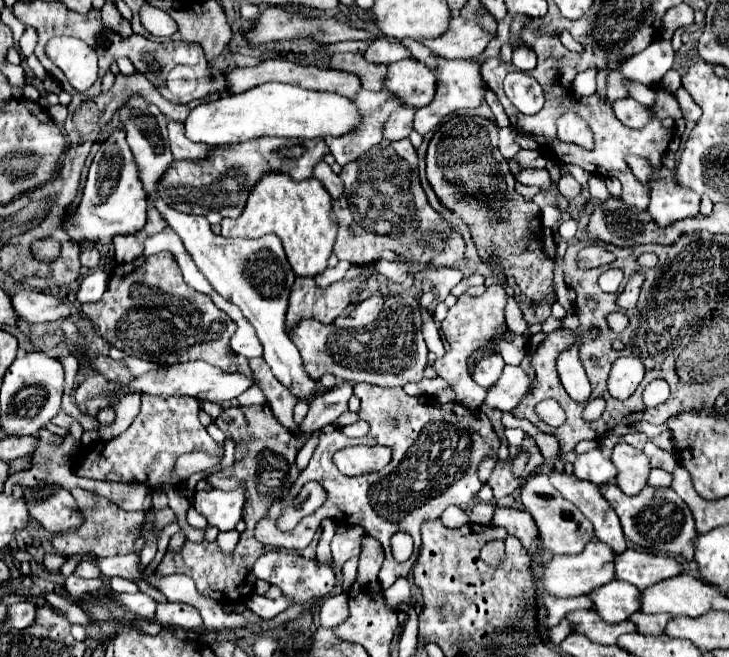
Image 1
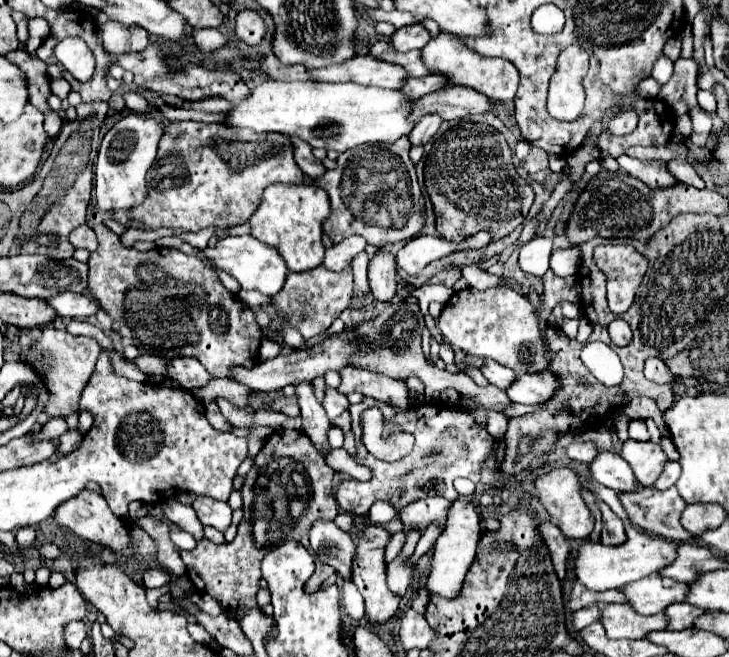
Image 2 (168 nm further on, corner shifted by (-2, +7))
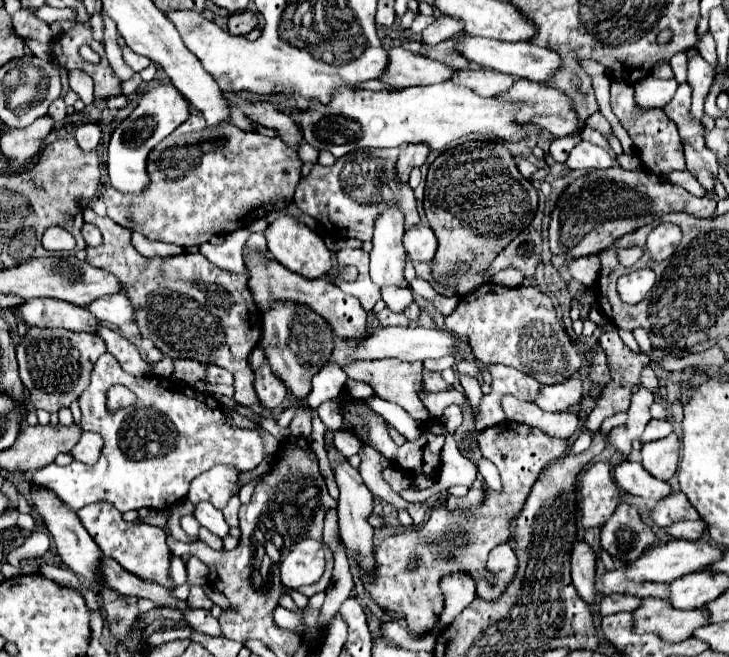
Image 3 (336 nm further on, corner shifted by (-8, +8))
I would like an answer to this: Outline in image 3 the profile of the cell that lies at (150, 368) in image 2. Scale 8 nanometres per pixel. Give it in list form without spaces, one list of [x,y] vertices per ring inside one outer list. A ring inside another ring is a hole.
[[[173,360],[173,380],[193,386],[205,374],[205,366],[195,360]]]

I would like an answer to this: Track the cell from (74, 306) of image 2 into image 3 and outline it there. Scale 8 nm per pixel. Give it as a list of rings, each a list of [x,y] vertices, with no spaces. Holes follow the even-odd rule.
[[[123,292],[95,298],[93,302],[87,304],[87,310],[99,320],[99,322],[111,322],[111,324],[123,324],[123,322],[133,322],[133,306],[127,300]]]

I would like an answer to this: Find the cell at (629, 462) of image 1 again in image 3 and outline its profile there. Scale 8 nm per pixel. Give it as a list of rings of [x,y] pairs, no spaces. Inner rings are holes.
[[[673,432],[667,438],[645,442],[641,446],[641,464],[651,476],[663,482],[671,480],[679,464],[679,436]]]

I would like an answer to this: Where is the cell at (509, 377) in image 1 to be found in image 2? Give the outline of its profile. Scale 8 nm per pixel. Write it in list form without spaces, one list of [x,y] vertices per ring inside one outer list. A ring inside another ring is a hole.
[[[543,371],[519,377],[507,389],[507,395],[511,401],[521,405],[541,405],[553,397],[553,391],[557,391],[557,387],[561,387],[561,383],[557,383],[557,375]]]

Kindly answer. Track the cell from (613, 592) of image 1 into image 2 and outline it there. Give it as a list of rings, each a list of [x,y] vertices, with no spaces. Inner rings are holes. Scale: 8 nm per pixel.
[[[653,575],[639,581],[629,583],[623,593],[627,595],[629,603],[641,615],[657,615],[663,613],[665,607],[673,603],[683,603],[689,585],[677,583],[675,579]]]

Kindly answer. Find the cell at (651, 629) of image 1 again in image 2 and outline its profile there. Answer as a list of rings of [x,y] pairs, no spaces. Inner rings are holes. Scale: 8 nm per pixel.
[[[675,603],[675,605],[665,609],[665,615],[669,619],[669,627],[667,629],[671,629],[671,631],[689,629],[689,627],[693,627],[695,619],[701,617],[701,613],[705,613],[705,611],[701,611],[699,607],[689,605],[689,603]]]

